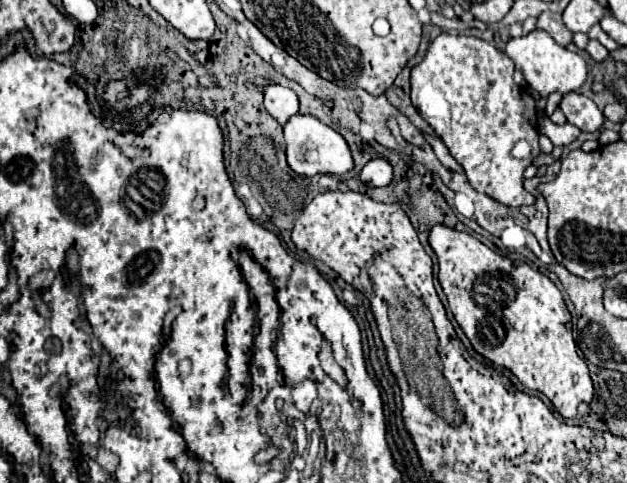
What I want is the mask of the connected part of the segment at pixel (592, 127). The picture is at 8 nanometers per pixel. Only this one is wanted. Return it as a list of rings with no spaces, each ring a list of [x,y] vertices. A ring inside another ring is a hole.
[[[567,93],[561,101],[561,109],[571,125],[577,125],[581,131],[599,131],[605,123],[605,115],[599,107],[581,93]]]

